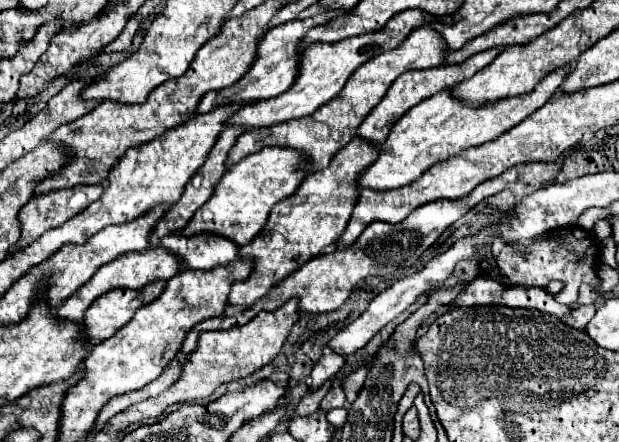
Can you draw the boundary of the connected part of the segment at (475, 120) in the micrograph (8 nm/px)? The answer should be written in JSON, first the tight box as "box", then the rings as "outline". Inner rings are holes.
{"box":[357,66,571,192],"outline":[[[563,66],[555,72],[551,72],[547,78],[543,78],[543,82],[539,82],[539,86],[535,86],[533,92],[529,92],[525,96],[503,98],[499,102],[493,102],[493,104],[487,104],[481,108],[469,108],[469,106],[453,100],[449,92],[423,100],[421,104],[413,106],[409,112],[405,112],[395,122],[395,126],[389,130],[387,140],[381,144],[377,160],[359,174],[357,188],[387,192],[387,190],[407,186],[407,184],[415,182],[433,164],[449,160],[463,150],[469,150],[469,148],[475,148],[475,146],[481,146],[485,142],[499,138],[501,134],[505,134],[507,130],[517,126],[521,120],[531,116],[537,108],[541,108],[555,94],[555,90],[559,90],[559,86],[563,84],[563,78],[567,76],[569,70],[571,70],[571,66]]]}

